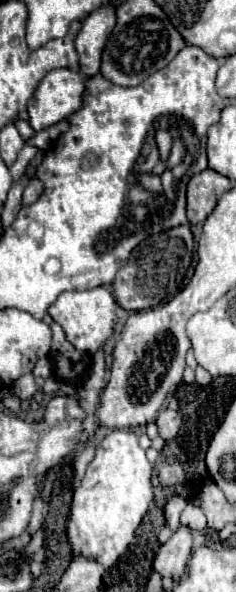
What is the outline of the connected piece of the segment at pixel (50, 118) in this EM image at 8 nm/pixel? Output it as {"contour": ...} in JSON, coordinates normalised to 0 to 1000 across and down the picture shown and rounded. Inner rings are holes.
{"contour":[[[275,113],[208,120],[140,160],[148,174],[140,167],[123,171],[123,211],[140,211],[148,221],[174,221],[284,201],[309,188],[335,188],[360,140],[369,130],[343,120]]]}

